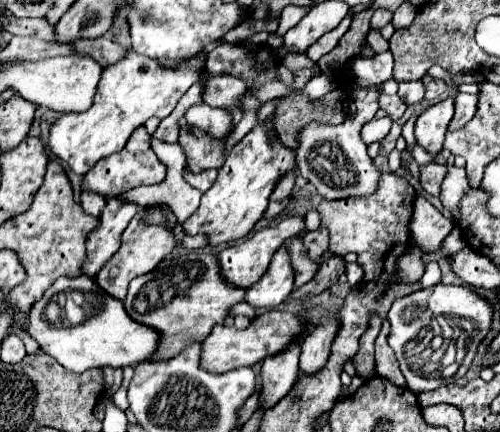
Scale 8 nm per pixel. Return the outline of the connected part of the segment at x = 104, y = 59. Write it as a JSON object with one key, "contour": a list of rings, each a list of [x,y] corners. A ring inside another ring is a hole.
{"contour":[[[105,37],[99,39],[79,39],[75,43],[71,43],[75,47],[75,51],[79,53],[87,53],[91,55],[101,67],[107,67],[111,63],[115,63],[117,59],[121,59],[125,55],[125,49]]]}

